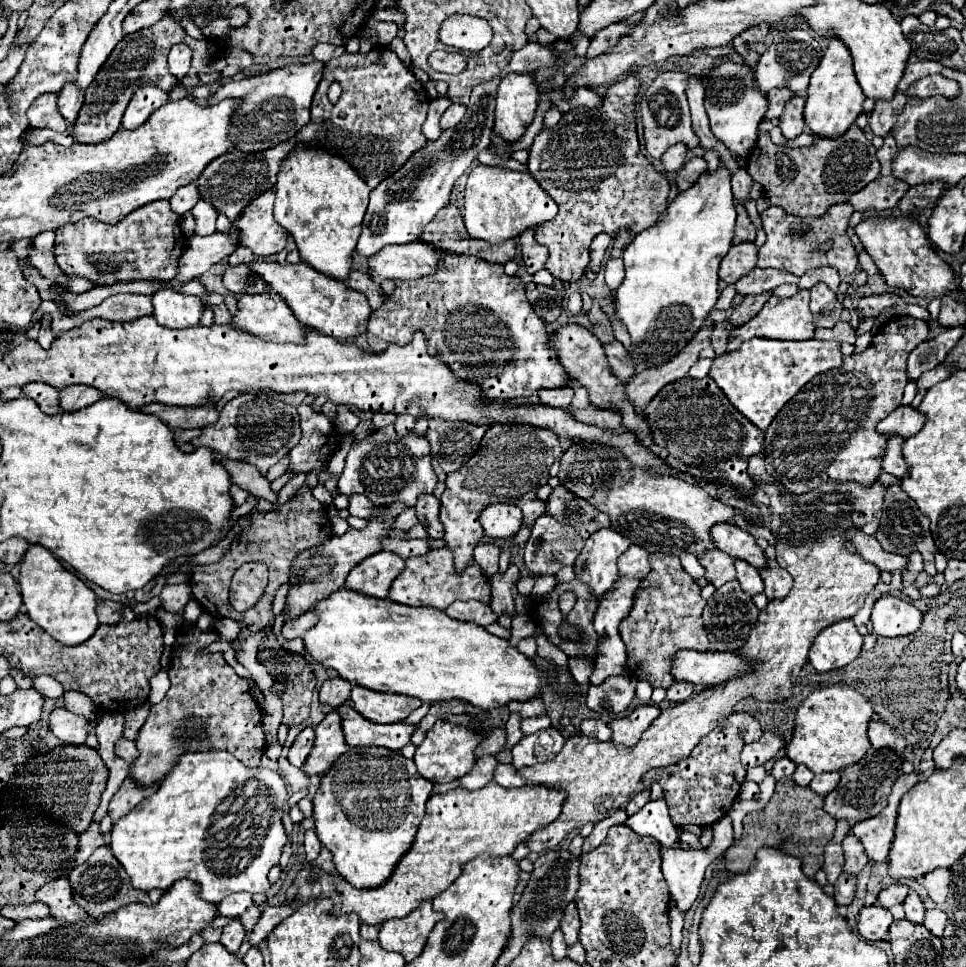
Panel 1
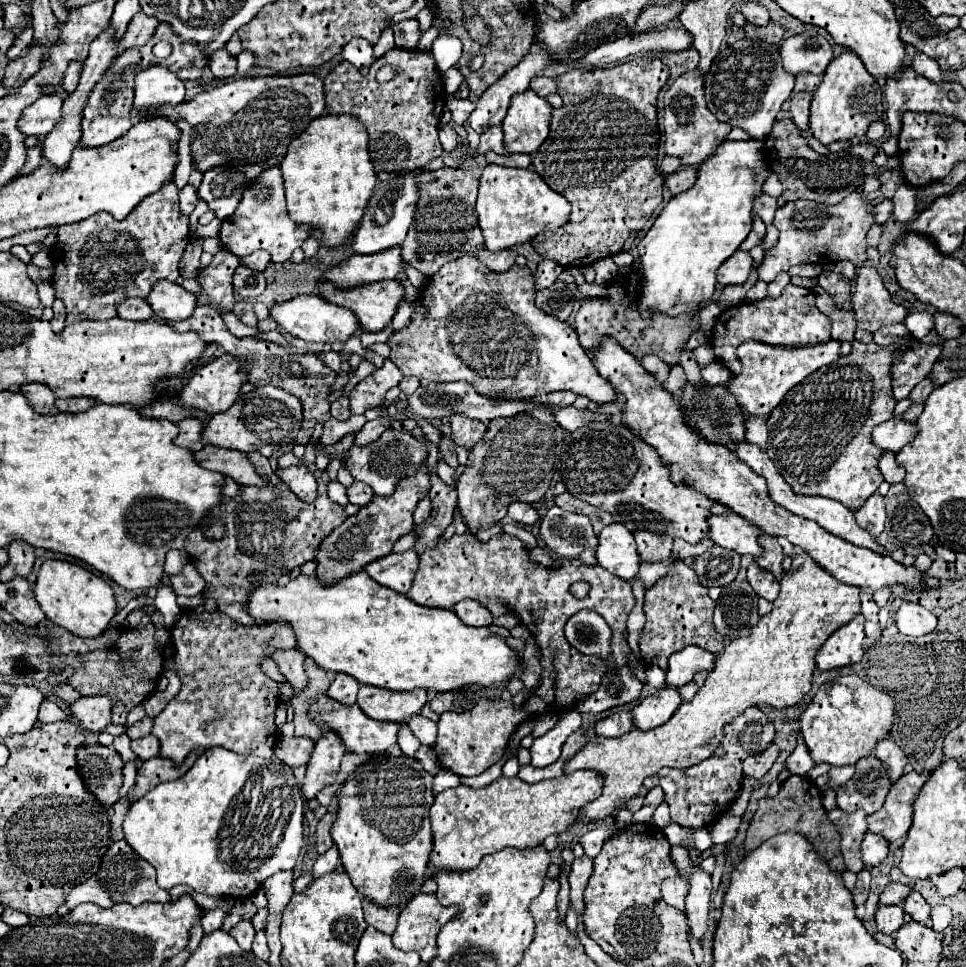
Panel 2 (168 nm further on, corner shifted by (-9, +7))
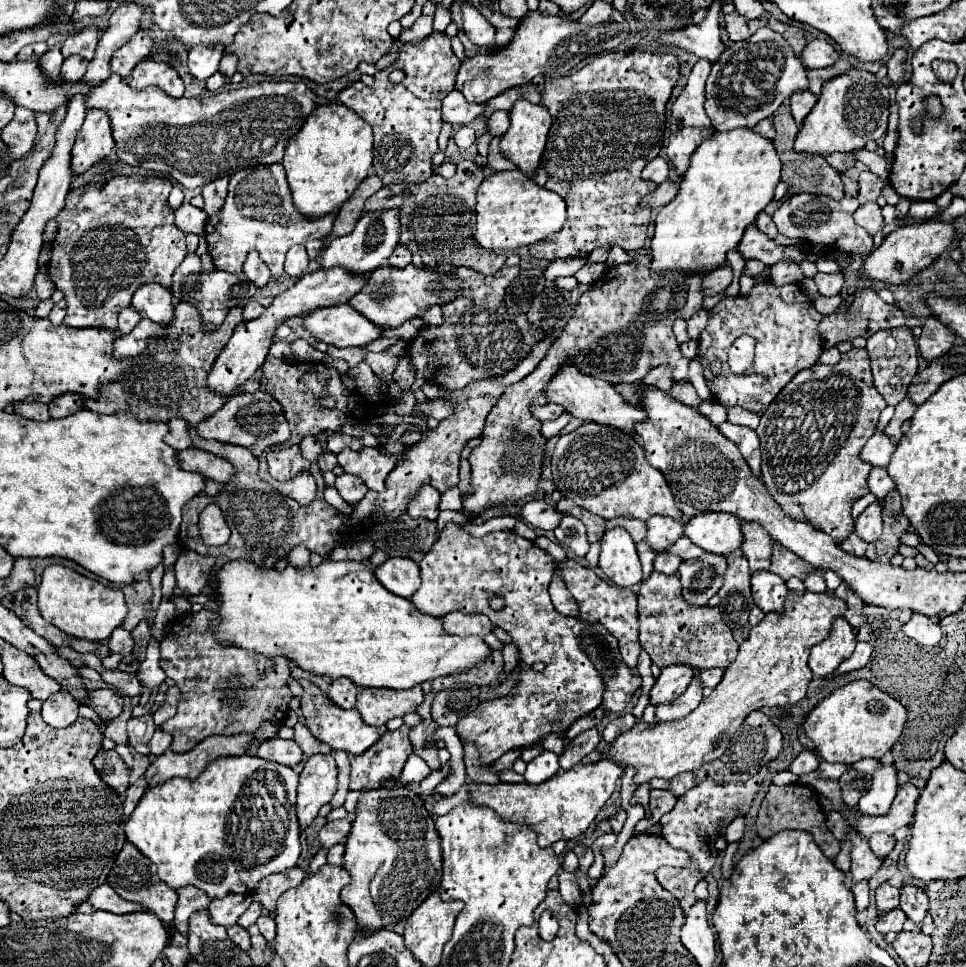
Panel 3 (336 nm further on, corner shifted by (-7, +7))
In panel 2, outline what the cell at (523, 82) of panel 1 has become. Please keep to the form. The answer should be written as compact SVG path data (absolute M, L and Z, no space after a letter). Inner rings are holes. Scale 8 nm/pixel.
M525 91L525 93L519 93L511 99L511 107L509 107L509 113L503 121L503 145L505 145L505 151L509 153L533 153L539 149L539 145L547 139L549 135L549 121L551 121L551 105L547 103L547 99L539 97L537 93L531 93L531 91Z

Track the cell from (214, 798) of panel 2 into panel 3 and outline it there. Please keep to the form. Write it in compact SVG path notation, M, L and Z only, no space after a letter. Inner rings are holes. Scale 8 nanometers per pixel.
M253 755L221 757L209 761L195 781L177 777L147 789L125 823L125 833L127 839L157 865L159 879L171 889L193 885L211 899L221 899L229 893L251 893L263 877L283 873L297 865L301 855L301 831L295 809L297 781L299 775L287 765Z

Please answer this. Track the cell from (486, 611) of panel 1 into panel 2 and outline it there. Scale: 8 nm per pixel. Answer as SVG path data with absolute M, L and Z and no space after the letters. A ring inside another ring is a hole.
M471 599L459 601L453 607L453 611L465 625L471 625L471 627L489 627L493 623L493 615L487 609L483 609L483 605Z

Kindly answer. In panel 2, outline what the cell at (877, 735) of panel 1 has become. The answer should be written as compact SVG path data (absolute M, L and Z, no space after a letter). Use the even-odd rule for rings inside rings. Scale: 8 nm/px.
M891 739L879 741L879 745L877 745L877 749L875 749L875 757L889 767L887 777L889 777L891 783L895 783L895 781L903 775L903 767L907 765L907 755L905 755L903 749L901 749L897 743L893 743Z

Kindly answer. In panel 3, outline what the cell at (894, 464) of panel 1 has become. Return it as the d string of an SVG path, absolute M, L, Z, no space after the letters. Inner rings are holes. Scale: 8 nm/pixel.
M873 467L869 473L869 489L873 495L877 495L877 499L883 499L889 491L895 489L895 481L889 477L885 467Z

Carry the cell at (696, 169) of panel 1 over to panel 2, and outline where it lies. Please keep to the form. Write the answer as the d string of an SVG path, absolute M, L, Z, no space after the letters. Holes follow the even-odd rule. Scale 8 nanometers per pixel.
M683 167L683 169L675 171L673 175L669 175L665 185L669 187L671 195L679 195L679 193L691 189L695 179L697 179L697 169L695 167Z

